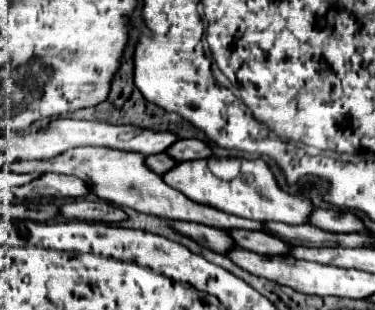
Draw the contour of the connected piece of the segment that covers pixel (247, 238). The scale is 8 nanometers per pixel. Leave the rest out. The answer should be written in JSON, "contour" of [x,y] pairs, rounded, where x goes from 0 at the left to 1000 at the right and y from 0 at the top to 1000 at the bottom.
{"contour":[[[616,739],[605,745],[611,765],[621,771],[621,784],[632,797],[648,797],[648,803],[664,803],[675,816],[744,816],[744,823],[760,823],[771,790],[744,777],[739,765],[723,765],[701,745],[664,745],[664,739]]]}

